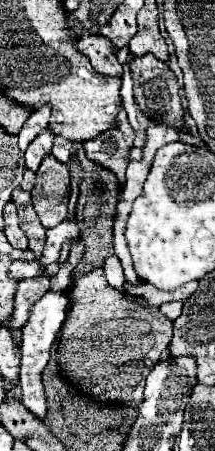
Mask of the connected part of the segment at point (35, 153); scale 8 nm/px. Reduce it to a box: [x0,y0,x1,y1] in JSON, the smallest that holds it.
[25,128,53,170]

